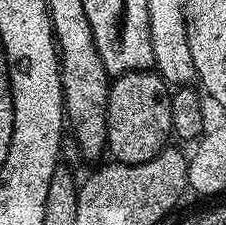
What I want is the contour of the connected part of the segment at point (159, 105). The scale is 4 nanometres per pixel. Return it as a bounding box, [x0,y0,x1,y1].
[107,70,172,164]

